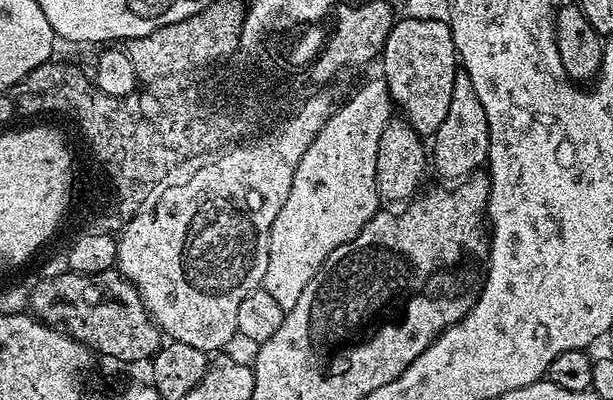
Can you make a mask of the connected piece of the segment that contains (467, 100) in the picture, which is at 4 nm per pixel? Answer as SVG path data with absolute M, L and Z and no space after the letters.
M457 72L454 79L454 95L450 99L450 111L446 111L446 119L442 119L442 127L438 127L430 145L431 164L442 176L449 177L449 182L456 183L483 170L489 151L490 131L482 99L476 94L474 83L470 81L467 73Z

